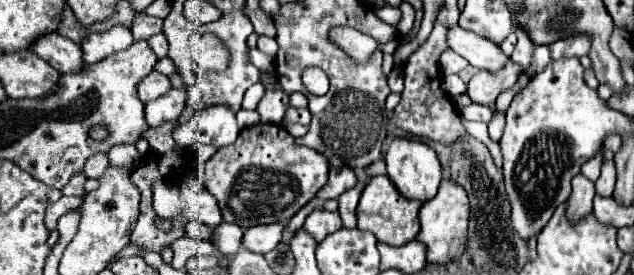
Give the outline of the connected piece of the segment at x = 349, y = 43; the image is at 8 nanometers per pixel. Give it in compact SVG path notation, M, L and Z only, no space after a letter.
M333 28L331 30L331 38L355 60L367 60L375 50L381 50L381 52L389 52L393 54L395 48L399 46L397 40L391 40L391 42L377 42L373 40L371 36L365 36L361 32L355 32L353 28Z

